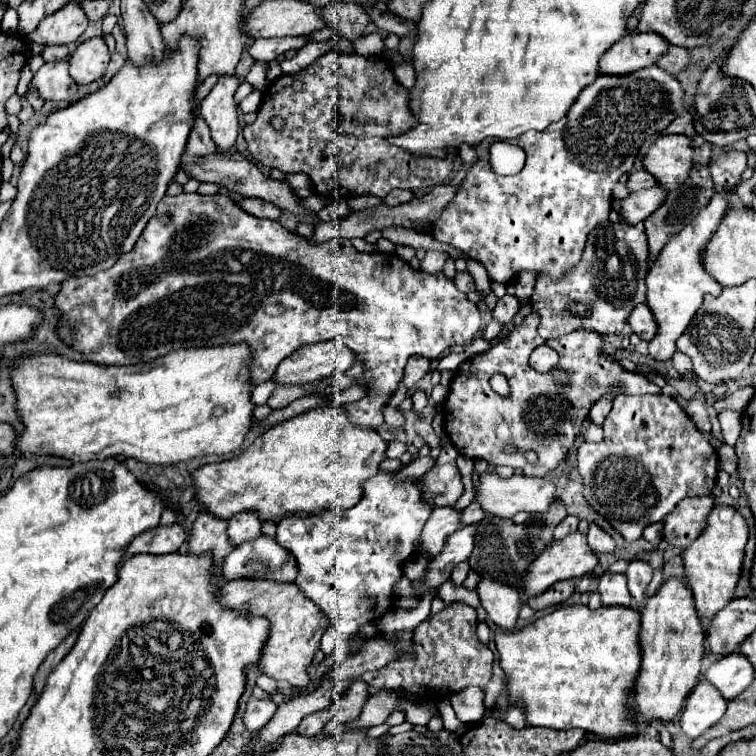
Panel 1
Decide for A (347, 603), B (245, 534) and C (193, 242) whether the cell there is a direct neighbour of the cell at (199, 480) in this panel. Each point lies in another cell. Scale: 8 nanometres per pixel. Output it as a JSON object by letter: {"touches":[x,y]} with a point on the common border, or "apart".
{"A":{"touches":[332,507]},"B":{"touches":[247,511]},"C":{"touches":[354,423]}}

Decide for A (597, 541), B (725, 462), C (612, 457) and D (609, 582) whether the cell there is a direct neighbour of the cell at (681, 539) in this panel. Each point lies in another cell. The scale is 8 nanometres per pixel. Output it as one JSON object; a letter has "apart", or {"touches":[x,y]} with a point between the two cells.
{"A":"apart","B":"apart","C":{"touches":[684,498]},"D":"apart"}

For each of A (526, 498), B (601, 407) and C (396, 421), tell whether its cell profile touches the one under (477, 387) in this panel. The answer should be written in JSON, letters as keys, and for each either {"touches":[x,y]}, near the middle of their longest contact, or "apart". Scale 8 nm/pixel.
{"A":{"touches":[533,476]},"B":{"touches":[596,401]},"C":"apart"}

